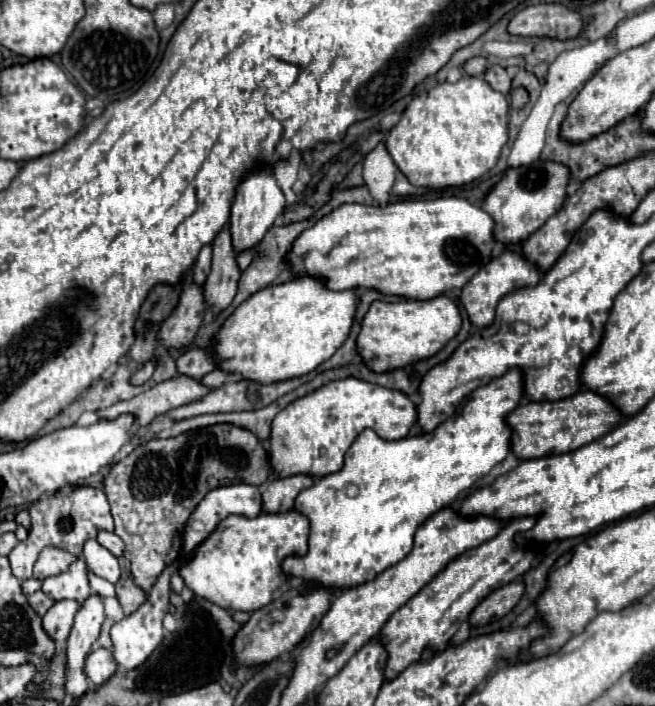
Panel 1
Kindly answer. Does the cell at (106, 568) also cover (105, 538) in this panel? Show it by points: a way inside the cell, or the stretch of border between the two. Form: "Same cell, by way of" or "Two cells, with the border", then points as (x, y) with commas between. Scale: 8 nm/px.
Two cells, with the border (96, 539), (102, 547), (105, 547), (112, 555), (119, 558)

